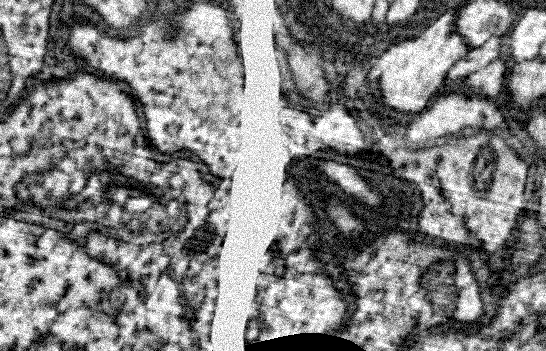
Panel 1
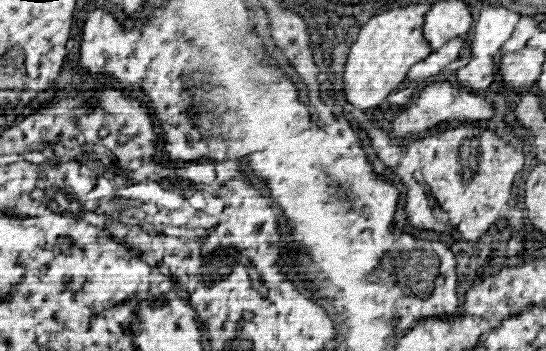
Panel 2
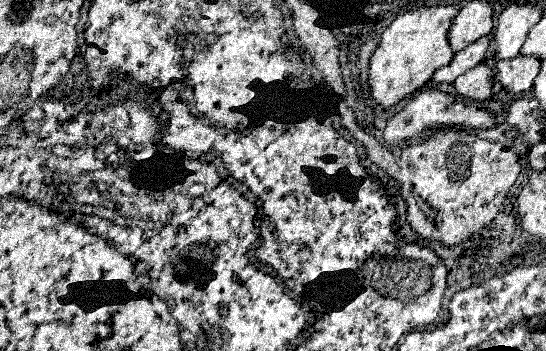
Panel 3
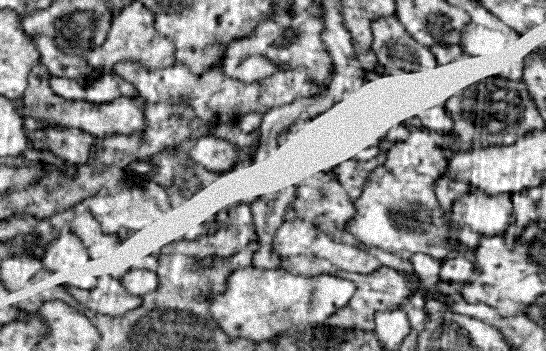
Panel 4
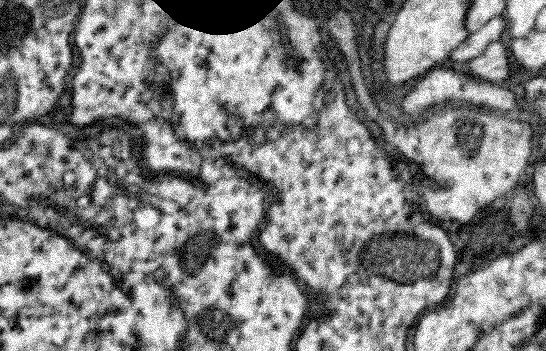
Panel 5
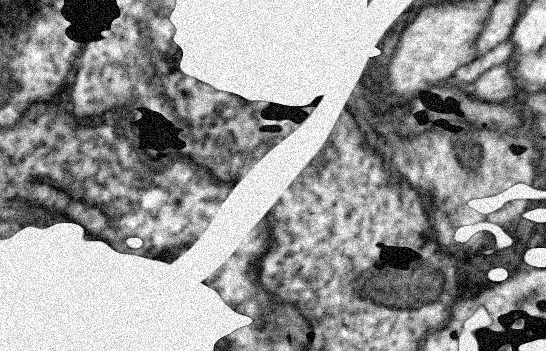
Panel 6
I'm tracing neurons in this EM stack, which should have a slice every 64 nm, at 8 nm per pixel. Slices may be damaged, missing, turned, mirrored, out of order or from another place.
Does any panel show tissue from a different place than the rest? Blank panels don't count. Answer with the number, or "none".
4

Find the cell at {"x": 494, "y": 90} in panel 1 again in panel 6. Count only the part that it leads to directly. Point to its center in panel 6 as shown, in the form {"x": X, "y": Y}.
{"x": 495, "y": 84}

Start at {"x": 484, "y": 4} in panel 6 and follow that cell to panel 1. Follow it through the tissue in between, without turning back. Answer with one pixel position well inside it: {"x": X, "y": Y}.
{"x": 421, "y": 57}

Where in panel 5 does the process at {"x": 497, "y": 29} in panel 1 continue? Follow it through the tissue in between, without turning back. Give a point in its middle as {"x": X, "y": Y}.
{"x": 490, "y": 3}

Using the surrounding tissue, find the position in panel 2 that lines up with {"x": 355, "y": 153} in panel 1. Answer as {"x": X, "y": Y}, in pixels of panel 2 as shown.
{"x": 334, "y": 153}

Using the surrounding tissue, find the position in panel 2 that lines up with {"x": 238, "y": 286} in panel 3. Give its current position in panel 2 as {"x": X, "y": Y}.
{"x": 256, "y": 293}

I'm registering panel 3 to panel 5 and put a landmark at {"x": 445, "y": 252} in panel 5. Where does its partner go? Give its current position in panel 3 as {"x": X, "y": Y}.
{"x": 435, "y": 267}

